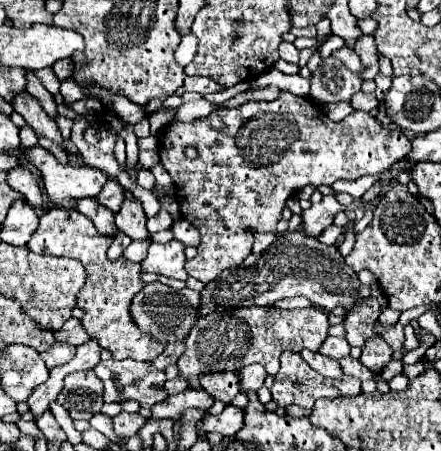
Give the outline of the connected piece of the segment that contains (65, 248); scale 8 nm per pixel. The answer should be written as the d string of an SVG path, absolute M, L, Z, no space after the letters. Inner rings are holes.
M53 207L41 215L39 227L33 233L31 241L27 243L27 247L33 253L73 257L83 263L87 281L79 289L77 307L81 311L85 311L85 315L81 317L83 329L91 335L91 339L95 339L99 343L101 349L111 351L115 359L153 361L165 349L165 345L159 343L149 333L143 333L135 325L135 321L131 317L131 309L129 309L133 297L145 287L145 283L141 281L141 267L127 259L117 259L111 263L107 259L107 247L111 245L111 241L113 241L111 237L99 235L93 221L87 219L85 215L77 213L75 209Z

